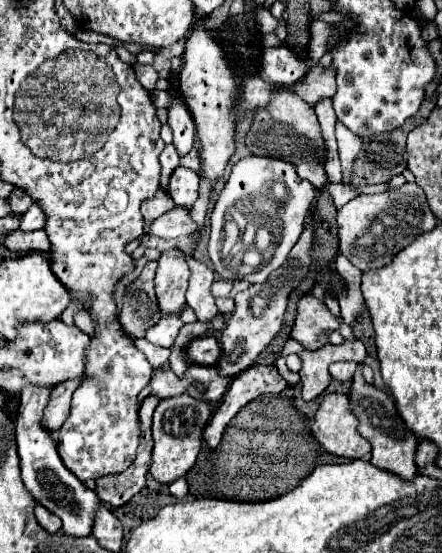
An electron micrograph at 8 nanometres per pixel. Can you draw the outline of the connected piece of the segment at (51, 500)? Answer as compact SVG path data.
M25 385L21 391L21 405L17 413L17 447L19 447L19 459L21 459L21 477L25 483L25 489L33 495L37 503L41 503L45 509L55 513L63 521L63 533L67 537L89 537L93 533L93 515L97 515L97 509L103 505L97 497L97 493L85 483L81 483L61 461L57 453L57 441L49 429L41 425L41 417L45 411L45 405L49 403L53 387L43 385Z

